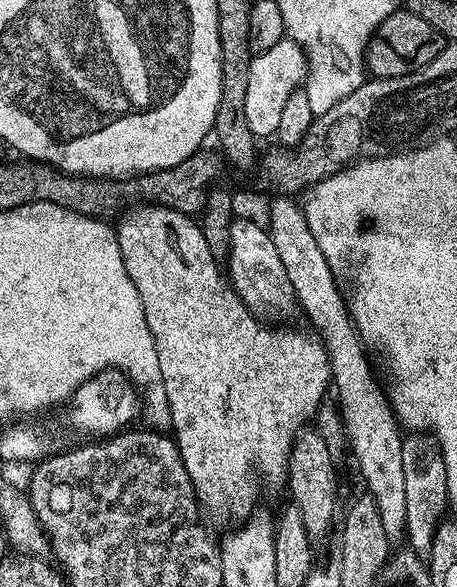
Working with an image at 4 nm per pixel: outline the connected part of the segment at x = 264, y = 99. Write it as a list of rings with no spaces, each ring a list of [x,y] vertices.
[[[283,40],[268,51],[256,54],[250,63],[247,80],[247,124],[257,139],[272,138],[283,116],[283,107],[293,92],[302,88],[307,77],[305,50],[296,41]]]

